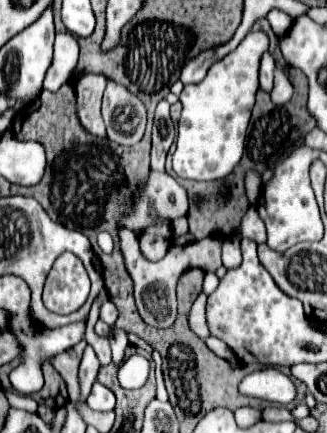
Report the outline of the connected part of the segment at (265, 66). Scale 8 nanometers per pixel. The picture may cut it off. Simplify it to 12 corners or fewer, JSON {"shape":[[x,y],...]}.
{"shape":[[266,52],[260,62],[260,88],[274,88],[274,58]]}

